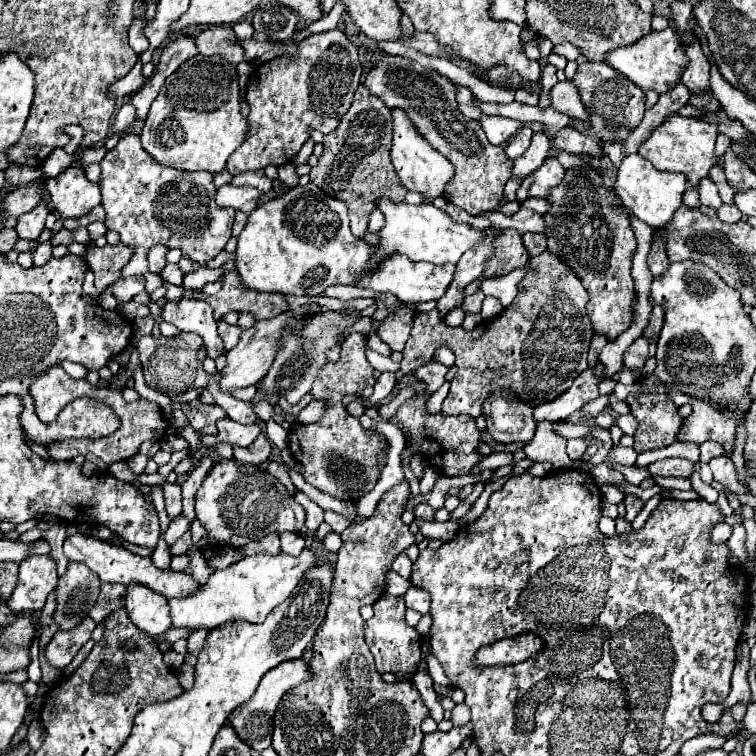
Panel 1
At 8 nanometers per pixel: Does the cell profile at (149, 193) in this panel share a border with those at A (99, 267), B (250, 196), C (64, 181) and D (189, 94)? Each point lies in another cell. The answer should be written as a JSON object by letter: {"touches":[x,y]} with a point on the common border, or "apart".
{"A":{"touches":[129,258]},"B":{"touches":[218,205]},"C":{"touches":[100,193]},"D":{"touches":[168,165]}}

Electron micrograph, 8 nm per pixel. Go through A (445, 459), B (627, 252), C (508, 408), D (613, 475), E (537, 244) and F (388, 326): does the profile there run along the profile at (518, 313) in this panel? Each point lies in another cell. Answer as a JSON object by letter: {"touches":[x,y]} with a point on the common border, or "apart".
{"A":{"touches":[457,415]},"B":{"touches":[581,283]},"C":{"touches":[512,390]},"D":"apart","E":{"touches":[537,255]},"F":{"touches":[409,332]}}

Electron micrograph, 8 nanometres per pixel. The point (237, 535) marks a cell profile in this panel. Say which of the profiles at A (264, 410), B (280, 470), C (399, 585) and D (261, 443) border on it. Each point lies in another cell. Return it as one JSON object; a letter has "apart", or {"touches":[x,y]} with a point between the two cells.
{"A":"apart","B":{"touches":[280,482]},"C":"apart","D":{"touches":[244,463]}}

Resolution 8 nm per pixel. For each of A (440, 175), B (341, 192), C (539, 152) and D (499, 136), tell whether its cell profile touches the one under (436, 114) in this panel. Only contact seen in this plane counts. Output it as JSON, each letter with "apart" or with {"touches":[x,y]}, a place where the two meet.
{"A":{"touches":[429,143]},"B":{"touches":[385,103]},"C":{"touches":[512,168]},"D":{"touches":[487,136]}}

